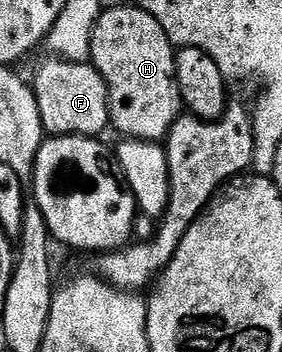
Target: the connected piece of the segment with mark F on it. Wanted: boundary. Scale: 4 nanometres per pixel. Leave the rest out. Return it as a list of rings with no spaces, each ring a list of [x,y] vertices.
[[[50,59],[39,65],[35,73],[33,88],[40,108],[41,123],[48,134],[57,137],[94,137],[100,136],[103,128],[108,128],[111,120],[109,111],[109,99],[107,98],[107,84],[105,79],[96,71],[95,66],[81,61],[64,61],[62,59]]]

